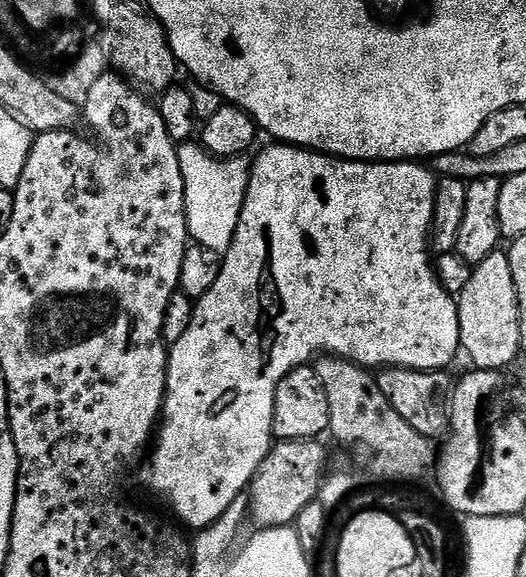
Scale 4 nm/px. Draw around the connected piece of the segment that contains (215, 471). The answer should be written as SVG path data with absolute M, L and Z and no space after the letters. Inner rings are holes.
M268 144L264 151L257 156L256 162L251 163L250 173L248 175L248 187L246 188L246 200L238 220L238 228L234 232L234 240L230 248L223 255L220 263L220 275L218 280L214 280L214 288L206 292L195 303L193 318L190 320L190 326L186 329L185 335L177 343L170 346L168 351L168 375L166 376L166 392L164 393L164 408L162 417L158 423L158 433L154 438L154 449L151 451L152 459L144 466L140 478L157 494L160 498L168 501L168 506L185 522L185 527L193 526L193 531L199 532L214 524L234 504L236 498L241 497L252 484L254 472L258 472L258 464L268 455L269 450L274 445L274 435L272 432L272 421L274 420L274 396L278 392L278 384L283 380L291 370L297 370L300 366L307 366L317 356L335 356L345 358L351 362L357 362L365 368L403 368L406 370L443 370L451 367L451 362L455 360L456 354L461 353L460 348L460 329L458 328L458 308L456 307L457 299L442 288L440 278L436 274L433 255L430 253L430 235L432 232L432 217L434 216L434 196L436 195L437 175L433 173L427 165L421 164L416 160L401 160L399 162L350 162L346 158L333 158L331 154L322 154L315 150L306 150L303 146L289 146L287 144Z

